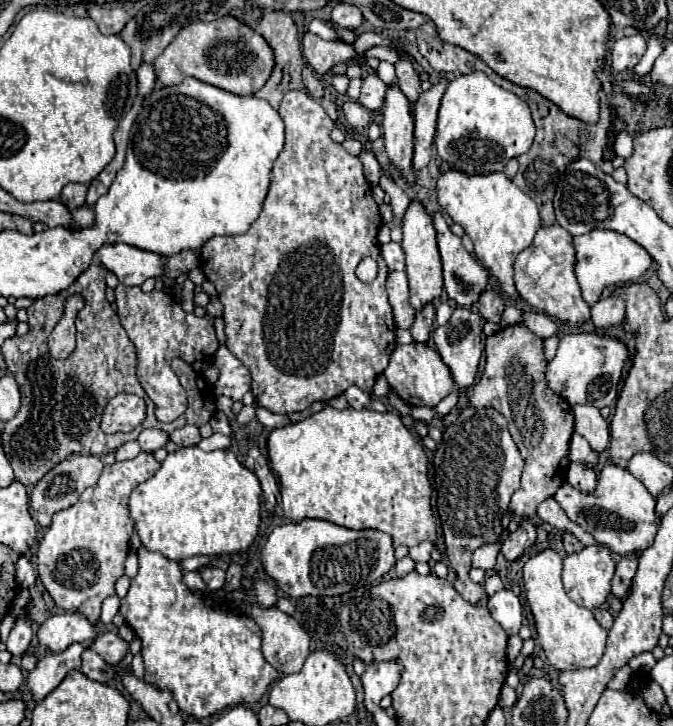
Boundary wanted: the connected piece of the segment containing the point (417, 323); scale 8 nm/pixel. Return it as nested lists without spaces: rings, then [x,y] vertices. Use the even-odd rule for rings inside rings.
[[[426,305],[414,319],[410,331],[412,331],[412,337],[414,337],[414,343],[426,343],[430,339],[430,333],[432,333],[432,327],[434,327],[434,319],[436,319],[436,311],[434,311],[434,305]]]

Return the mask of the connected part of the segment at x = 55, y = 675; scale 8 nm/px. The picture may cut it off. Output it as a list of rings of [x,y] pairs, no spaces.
[[[82,643],[70,645],[62,653],[48,653],[42,657],[34,671],[30,671],[28,687],[36,701],[42,701],[52,689],[60,685],[60,681],[68,675],[72,669],[80,669],[82,665],[82,651],[86,647]]]

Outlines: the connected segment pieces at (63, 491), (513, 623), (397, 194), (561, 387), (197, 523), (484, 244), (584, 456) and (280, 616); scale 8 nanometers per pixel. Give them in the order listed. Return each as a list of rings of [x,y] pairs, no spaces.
[[[72,455],[58,465],[54,465],[32,489],[30,495],[30,505],[32,505],[32,517],[40,523],[40,527],[48,527],[52,523],[52,513],[68,509],[78,501],[84,489],[96,485],[100,473],[102,473],[102,461],[94,455]]]
[[[510,589],[494,593],[488,599],[488,611],[508,635],[518,635],[518,629],[522,625],[522,605]]]
[[[384,175],[380,179],[380,187],[390,195],[390,207],[392,207],[392,213],[394,213],[394,219],[392,219],[394,225],[402,225],[404,213],[406,213],[406,209],[410,205],[408,195],[392,179],[386,179]]]
[[[596,333],[562,335],[554,359],[550,359],[546,365],[546,383],[556,395],[568,401],[568,405],[592,405],[600,409],[616,399],[616,387],[626,359],[626,345],[618,339]]]
[[[184,447],[168,453],[154,477],[138,485],[130,495],[130,515],[146,549],[158,551],[172,561],[182,561],[192,555],[234,555],[246,551],[260,527],[260,497],[262,487],[258,477],[246,469],[232,451],[216,449],[202,451],[200,447]]]
[[[448,169],[438,179],[438,203],[454,223],[462,225],[466,235],[474,243],[476,259],[496,277],[500,293],[508,299],[520,301],[520,293],[514,287],[514,261],[516,255],[532,245],[536,231],[542,227],[542,219],[536,203],[522,193],[504,173],[490,175],[462,175]]]
[[[578,433],[572,435],[572,441],[570,441],[570,461],[572,463],[582,463],[586,467],[596,467],[598,465],[598,455],[596,451],[592,451],[592,447],[588,445],[582,445],[582,437]]]
[[[246,605],[246,613],[258,623],[258,627],[262,629],[262,653],[264,659],[280,673],[288,675],[288,673],[298,673],[306,661],[306,657],[310,655],[310,637],[308,633],[298,625],[298,621],[286,613],[282,613],[280,609],[274,607],[274,611],[266,611],[258,605]]]

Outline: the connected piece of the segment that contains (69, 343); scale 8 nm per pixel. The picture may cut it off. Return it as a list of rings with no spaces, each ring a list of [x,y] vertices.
[[[72,295],[66,301],[66,311],[60,319],[60,323],[54,327],[52,335],[48,337],[48,347],[50,355],[56,359],[66,359],[74,349],[76,349],[76,327],[74,327],[74,317],[78,309],[82,309],[84,299],[80,295]]]

